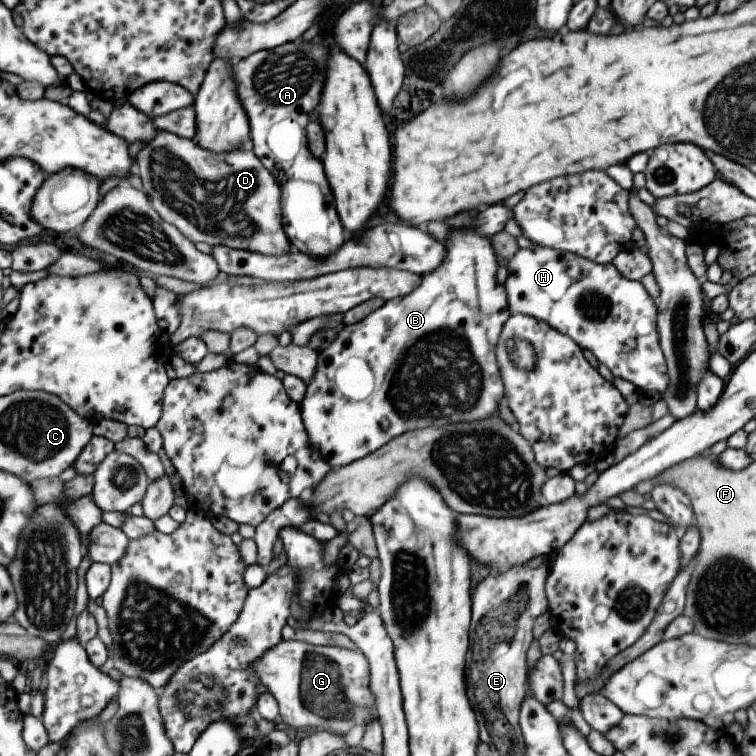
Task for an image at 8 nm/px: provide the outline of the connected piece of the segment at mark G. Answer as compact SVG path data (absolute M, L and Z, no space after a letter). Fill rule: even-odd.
M281 640L252 667L258 682L276 701L281 726L317 728L343 737L353 726L365 726L377 716L375 696L369 691L366 658L337 646ZM375 710L375 715L374 715Z

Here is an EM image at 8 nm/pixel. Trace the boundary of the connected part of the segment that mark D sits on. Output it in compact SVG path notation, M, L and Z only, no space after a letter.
M156 128L155 135L153 139L145 144L143 148L136 154L135 157L136 166L135 172L139 177L141 184L143 185L142 192L145 194L146 198L149 200L151 207L160 218L163 218L165 222L173 224L174 228L177 228L187 240L191 243L193 242L207 242L208 245L213 247L215 245L227 246L231 249L242 249L243 251L252 251L261 255L274 255L280 256L291 252L292 249L288 244L287 238L282 230L281 212L280 207L277 204L277 198L280 198L279 186L274 182L274 179L267 173L267 170L259 163L259 160L253 155L250 147L237 148L229 153L211 153L206 149L200 148L193 140L183 139L173 134L159 131Z

